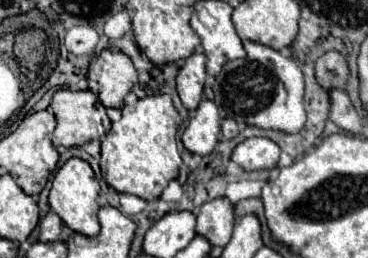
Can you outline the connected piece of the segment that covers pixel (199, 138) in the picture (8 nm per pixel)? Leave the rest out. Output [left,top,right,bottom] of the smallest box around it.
[182,98,220,156]

